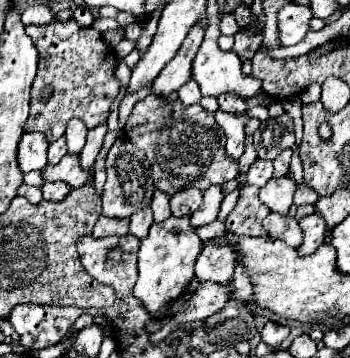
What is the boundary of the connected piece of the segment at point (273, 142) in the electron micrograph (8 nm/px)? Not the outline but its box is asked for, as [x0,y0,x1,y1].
[253,115,295,161]

